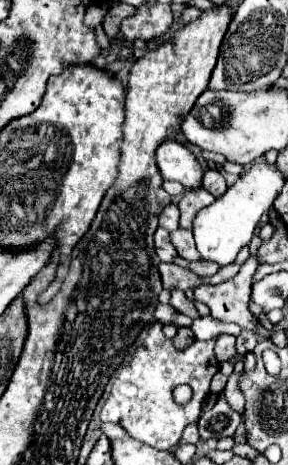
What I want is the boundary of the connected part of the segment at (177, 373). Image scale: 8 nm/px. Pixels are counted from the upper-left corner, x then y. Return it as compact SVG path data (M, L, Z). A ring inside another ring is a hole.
M155 321L149 327L147 337L135 349L131 361L119 369L111 393L101 409L101 421L113 421L131 437L157 449L173 449L179 443L183 429L199 419L201 403L209 395L209 383L219 371L219 365L213 353L215 339L195 341L189 349L177 351L173 341L163 335L161 327L163 323ZM183 383L193 389L193 397L189 403L179 405L173 399L173 389Z

